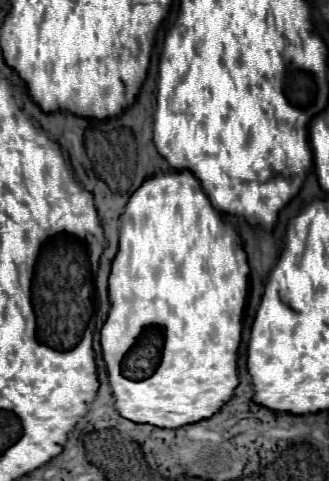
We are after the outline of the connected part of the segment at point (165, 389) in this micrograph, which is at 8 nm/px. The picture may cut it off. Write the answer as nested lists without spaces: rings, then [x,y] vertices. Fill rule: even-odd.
[[[191,171],[147,179],[129,199],[119,223],[119,251],[109,275],[109,315],[101,329],[115,409],[133,423],[183,427],[213,417],[237,387],[237,349],[243,327],[249,267],[245,251],[229,223],[217,213]]]

